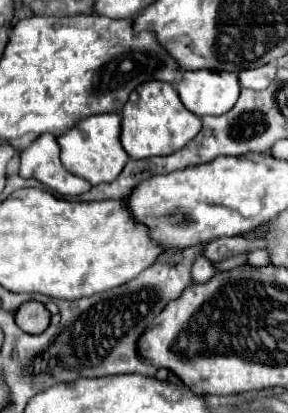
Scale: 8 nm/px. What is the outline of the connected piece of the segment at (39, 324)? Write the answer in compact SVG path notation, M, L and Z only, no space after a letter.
M26 302L16 312L16 324L28 334L42 334L50 326L50 312L40 302Z

